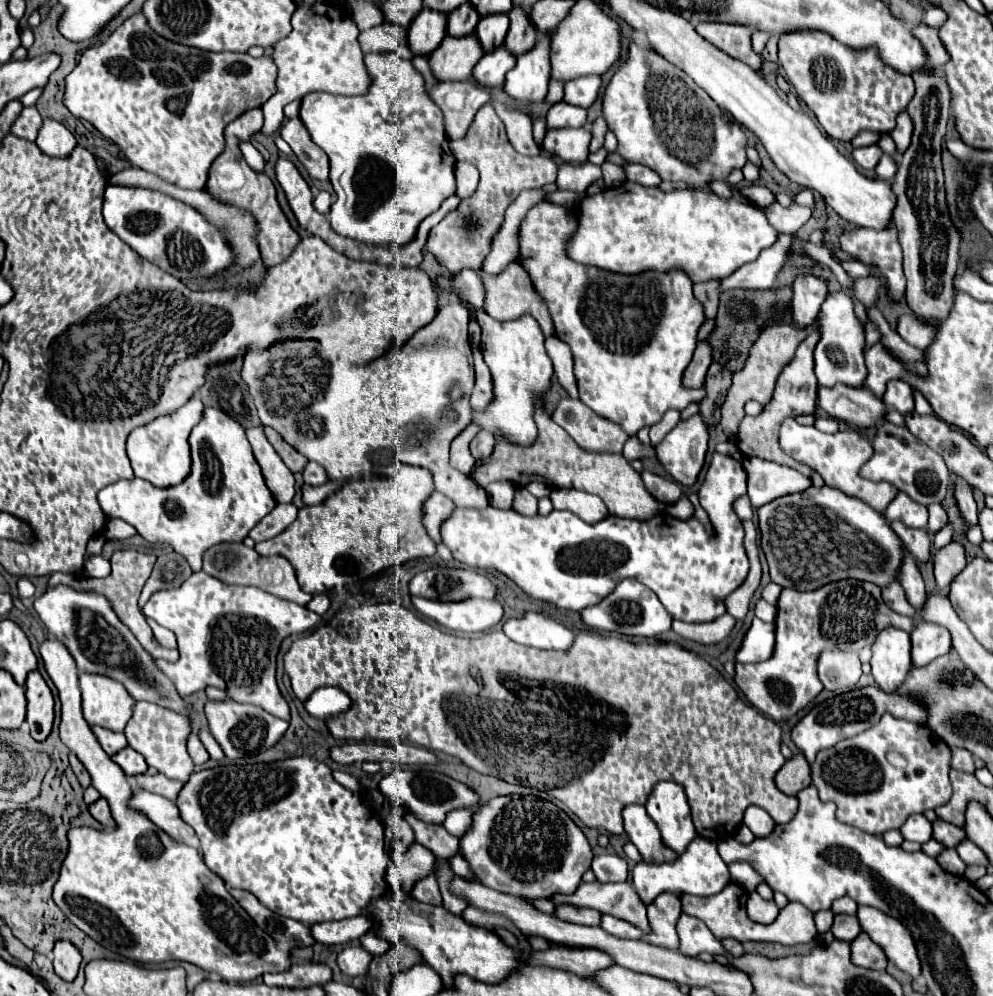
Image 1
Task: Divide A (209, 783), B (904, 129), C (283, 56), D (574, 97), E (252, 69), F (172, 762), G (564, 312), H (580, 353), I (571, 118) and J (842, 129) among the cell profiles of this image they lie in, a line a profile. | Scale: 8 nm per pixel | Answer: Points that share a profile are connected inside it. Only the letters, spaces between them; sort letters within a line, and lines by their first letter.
A
B
C
D
E
F
G H
I
J

